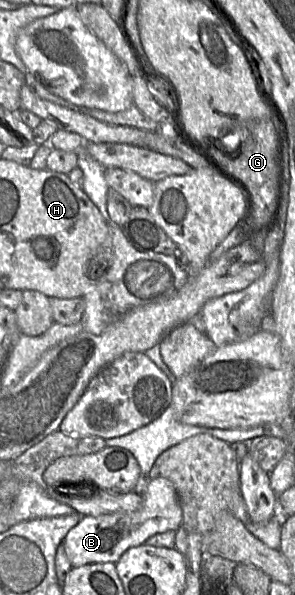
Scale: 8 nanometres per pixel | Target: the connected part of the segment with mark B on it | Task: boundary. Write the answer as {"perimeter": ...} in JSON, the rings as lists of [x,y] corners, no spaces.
{"perimeter":[[[166,478],[151,479],[142,495],[142,505],[133,513],[109,513],[99,516],[82,516],[62,541],[72,567],[92,563],[116,563],[129,548],[144,544],[155,534],[177,531],[182,524],[183,513],[176,489]]]}

